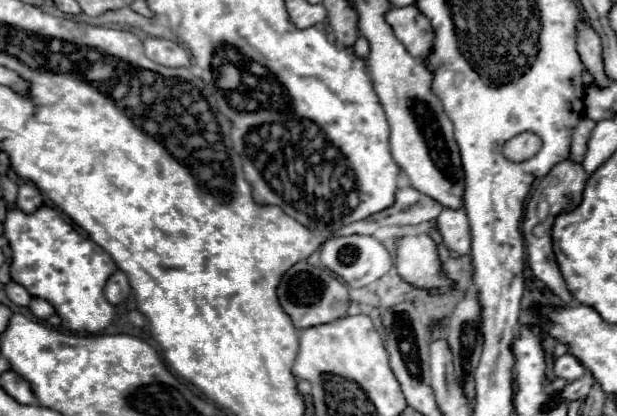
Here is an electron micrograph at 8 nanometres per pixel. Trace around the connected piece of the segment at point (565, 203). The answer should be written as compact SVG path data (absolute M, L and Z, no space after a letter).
M567 157L565 161L557 163L533 189L533 195L525 207L525 217L523 217L523 237L525 237L525 245L527 245L527 257L529 257L529 267L531 271L563 301L563 303L571 303L573 297L569 293L569 289L565 287L565 281L561 277L561 271L557 269L557 261L553 257L553 247L551 247L551 227L555 217L561 211L567 211L571 207L575 207L581 201L581 193L587 181L587 173L583 169L581 163L573 161L571 157Z

